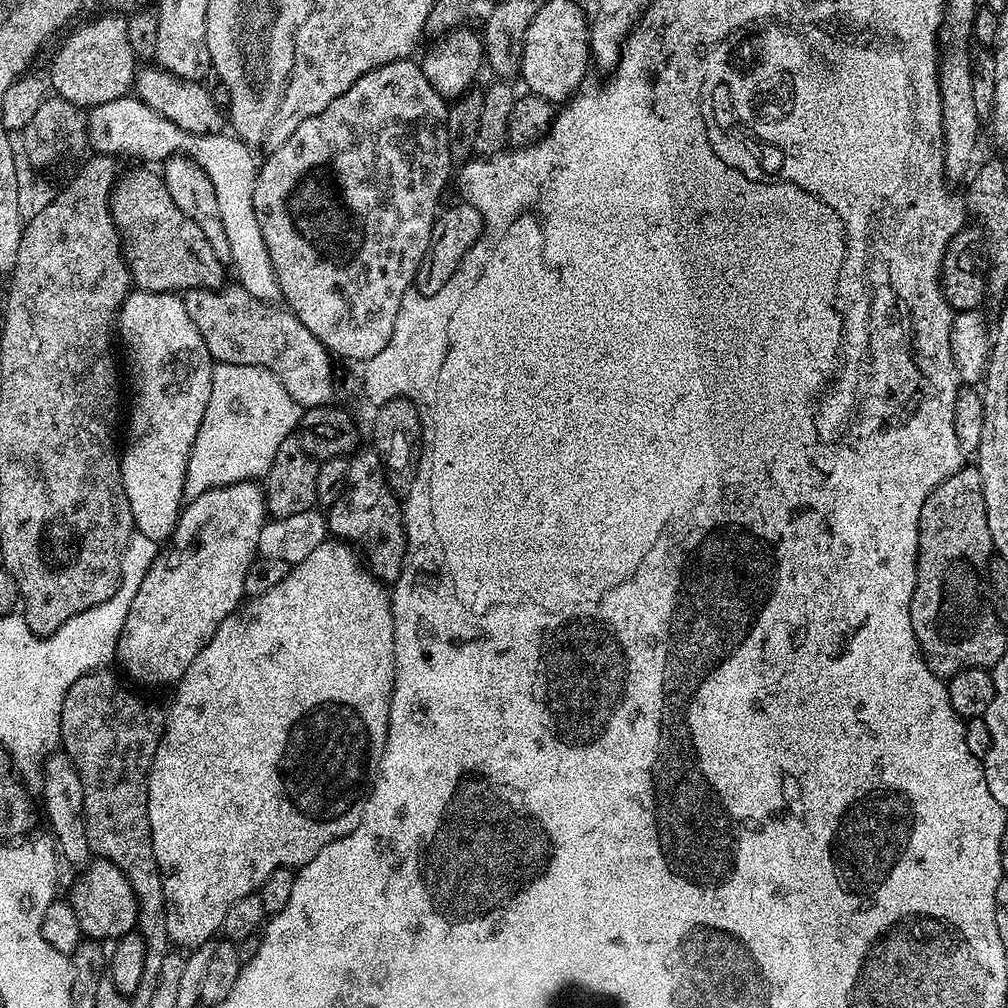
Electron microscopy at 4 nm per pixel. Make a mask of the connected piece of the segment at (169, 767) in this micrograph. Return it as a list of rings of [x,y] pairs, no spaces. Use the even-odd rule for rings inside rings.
[[[335,538],[325,539],[324,543],[318,546],[318,550],[314,550],[314,554],[310,554],[310,558],[291,565],[286,578],[282,578],[282,582],[278,582],[278,586],[274,586],[274,590],[269,590],[267,594],[262,594],[261,596],[251,597],[247,602],[241,603],[235,612],[232,612],[220,623],[218,630],[210,638],[210,642],[206,642],[206,646],[202,646],[202,650],[196,655],[194,662],[190,662],[190,666],[182,674],[182,678],[176,681],[174,685],[176,693],[172,696],[172,705],[167,705],[166,708],[164,733],[160,736],[158,750],[154,754],[154,762],[148,771],[150,834],[152,835],[152,845],[154,846],[154,858],[158,862],[160,877],[162,878],[162,890],[164,891],[164,901],[166,902],[166,930],[168,931],[168,939],[173,945],[181,944],[184,948],[196,948],[199,944],[206,943],[215,932],[219,933],[223,929],[224,919],[226,918],[226,913],[230,910],[230,906],[234,906],[234,902],[238,902],[240,898],[259,893],[260,888],[266,882],[266,878],[270,878],[270,874],[274,874],[274,870],[279,868],[299,870],[303,868],[305,864],[309,864],[312,861],[314,854],[318,854],[318,850],[322,850],[322,846],[330,846],[330,842],[334,842],[343,836],[349,836],[354,830],[354,826],[358,826],[358,822],[362,818],[364,804],[372,792],[372,783],[376,781],[376,772],[380,769],[380,759],[386,746],[395,673],[394,614],[392,613],[392,598],[389,589],[368,571],[361,553],[353,545],[345,544]]]

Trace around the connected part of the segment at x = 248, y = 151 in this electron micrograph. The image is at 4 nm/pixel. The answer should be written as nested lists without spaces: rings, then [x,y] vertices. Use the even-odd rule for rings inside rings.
[[[248,145],[245,150],[204,150],[204,168],[207,177],[214,185],[217,195],[218,212],[222,228],[229,239],[229,265],[237,276],[235,281],[254,298],[268,303],[277,303],[281,298],[281,287],[270,262],[262,230],[259,229],[257,214],[253,206],[253,186],[259,172],[259,161],[254,158],[253,149]]]

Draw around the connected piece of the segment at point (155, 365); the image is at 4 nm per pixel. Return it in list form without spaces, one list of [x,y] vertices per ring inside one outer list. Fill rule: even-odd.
[[[129,292],[118,313],[118,340],[124,343],[128,376],[132,379],[132,413],[126,416],[128,445],[123,445],[120,453],[122,490],[126,490],[130,501],[135,531],[164,542],[180,521],[186,500],[186,466],[190,462],[190,450],[194,450],[194,438],[198,438],[198,426],[202,426],[202,414],[206,414],[206,402],[210,402],[214,361],[210,350],[206,350],[206,342],[202,342],[202,334],[198,334],[198,326],[186,314],[183,299],[170,292]]]

